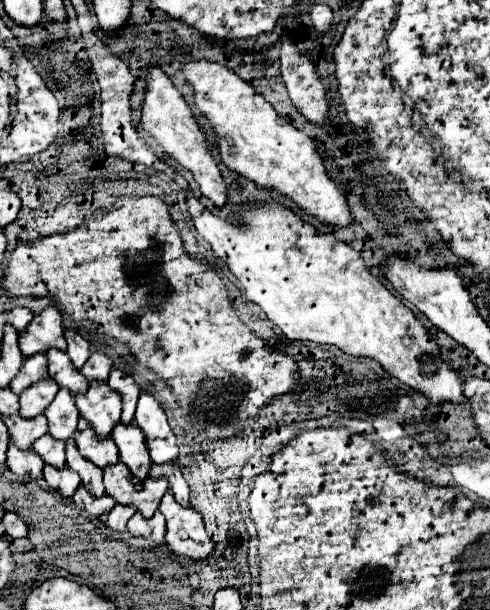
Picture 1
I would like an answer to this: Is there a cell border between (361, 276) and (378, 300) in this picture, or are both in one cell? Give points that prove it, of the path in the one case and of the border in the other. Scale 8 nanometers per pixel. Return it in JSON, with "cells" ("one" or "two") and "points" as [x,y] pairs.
{"cells":"one","points":[[369,286]]}

